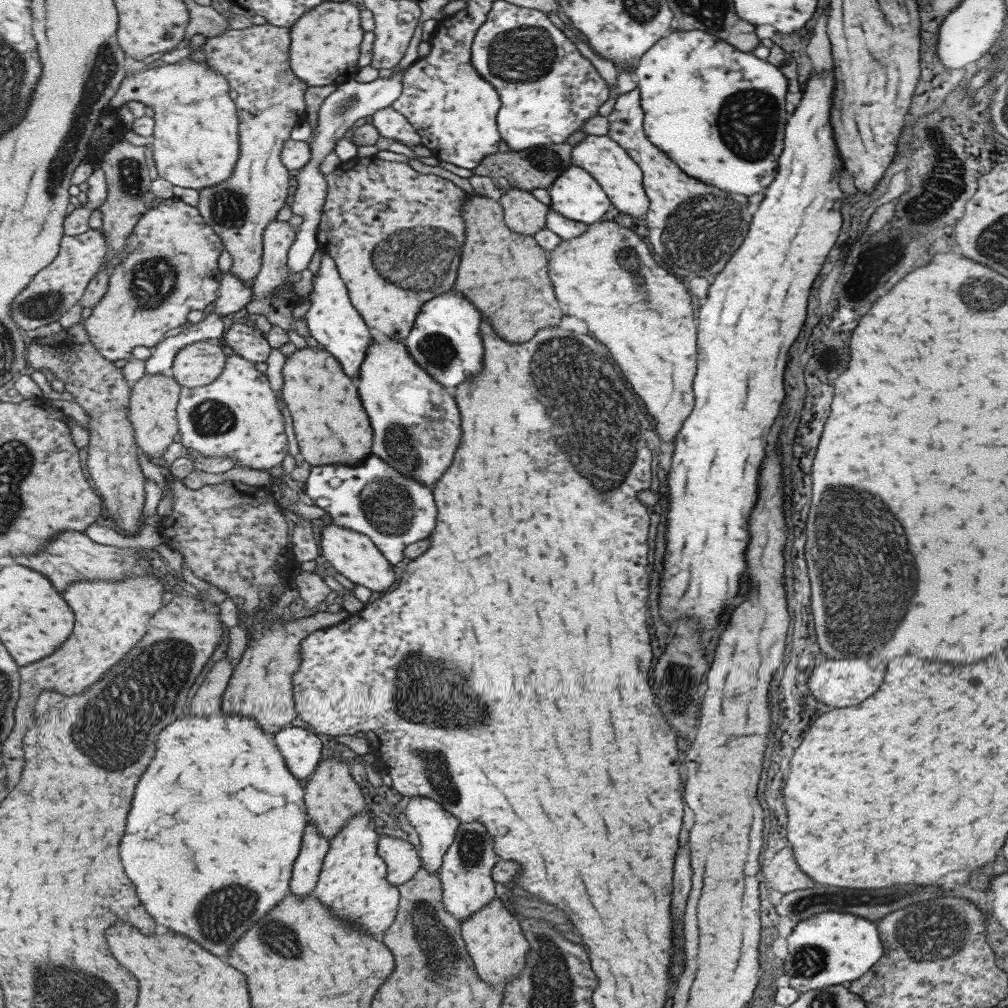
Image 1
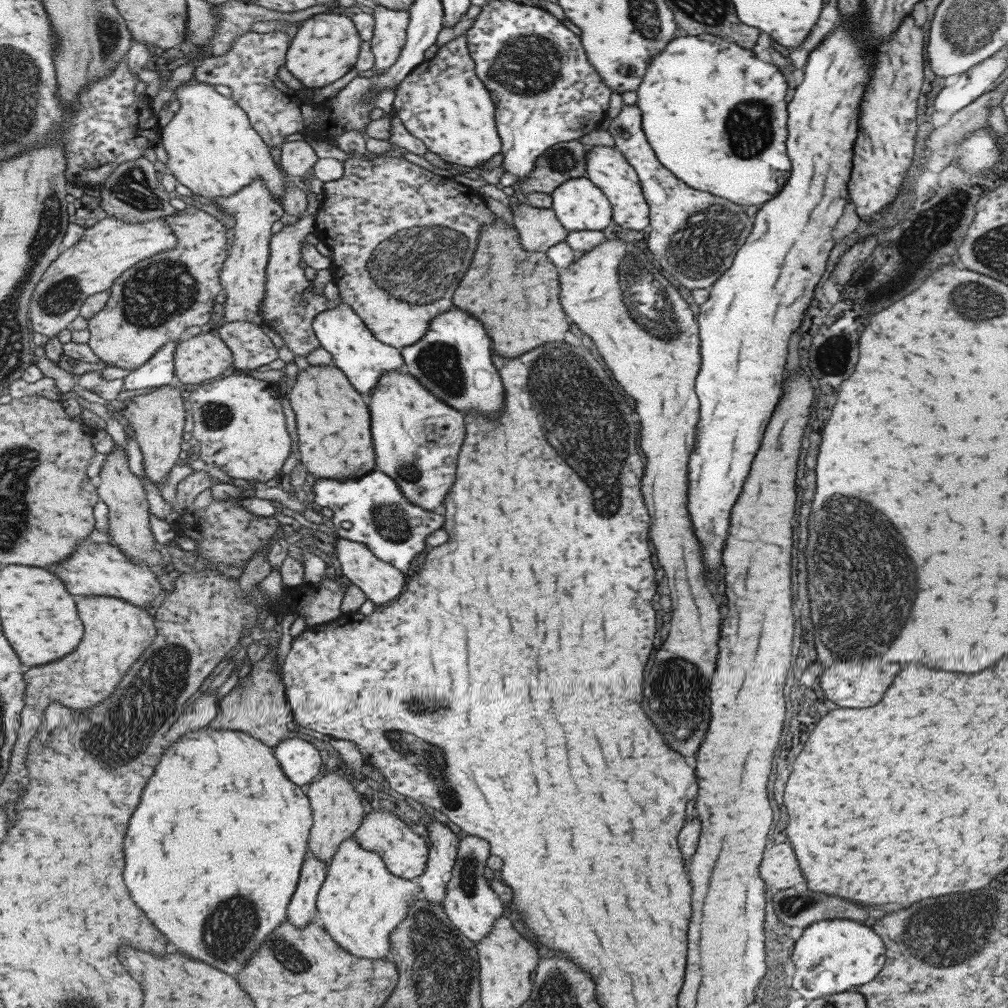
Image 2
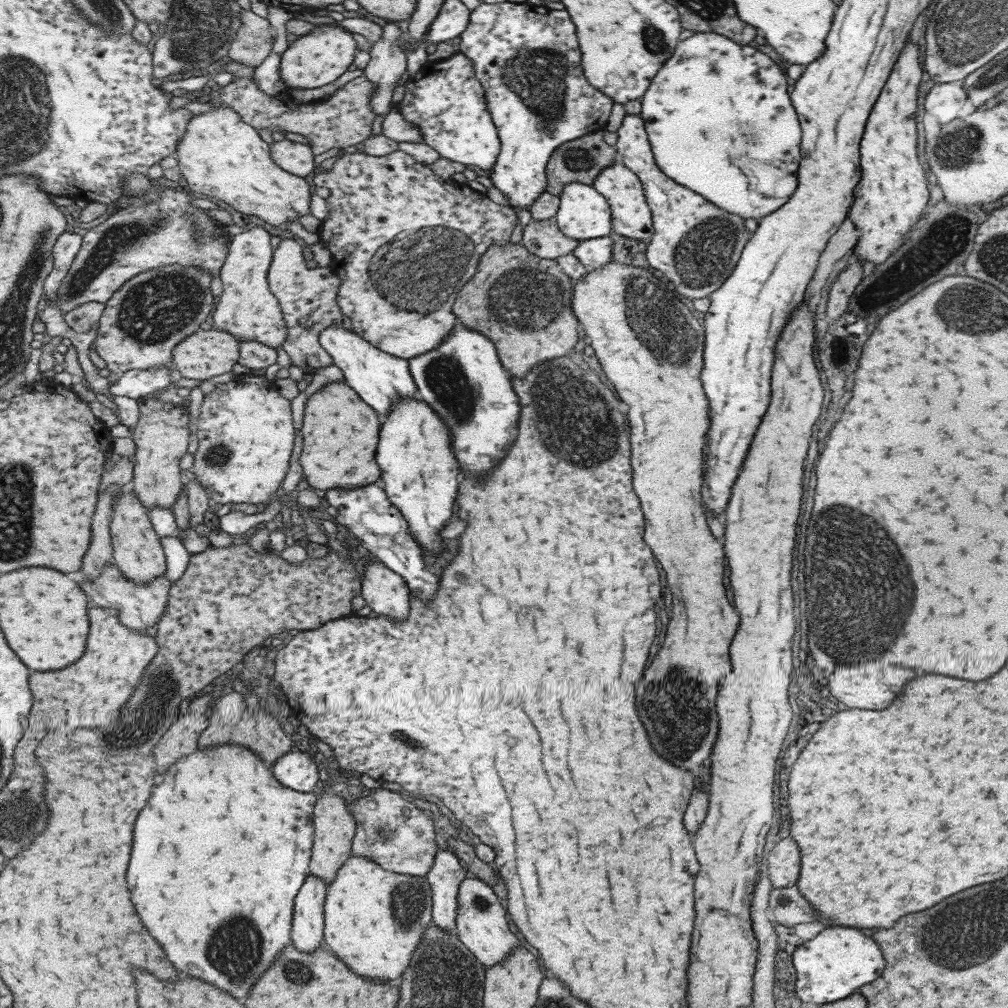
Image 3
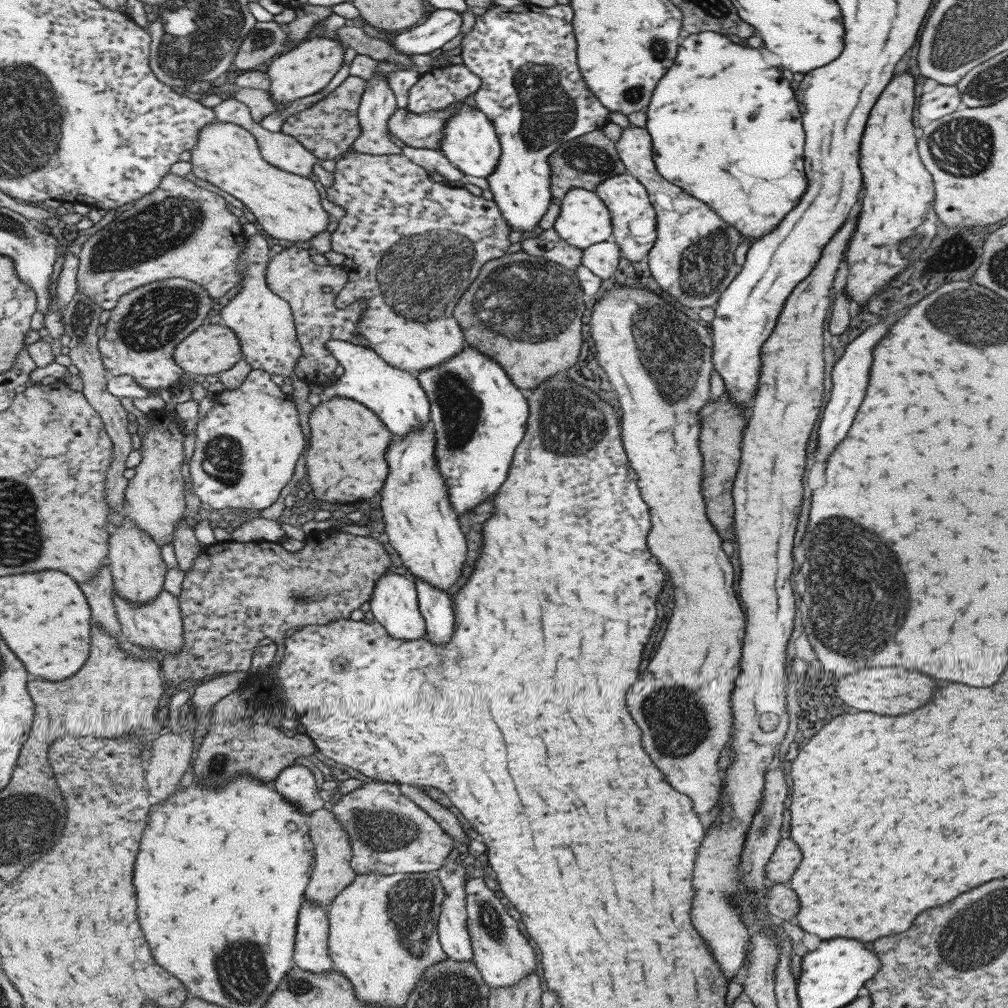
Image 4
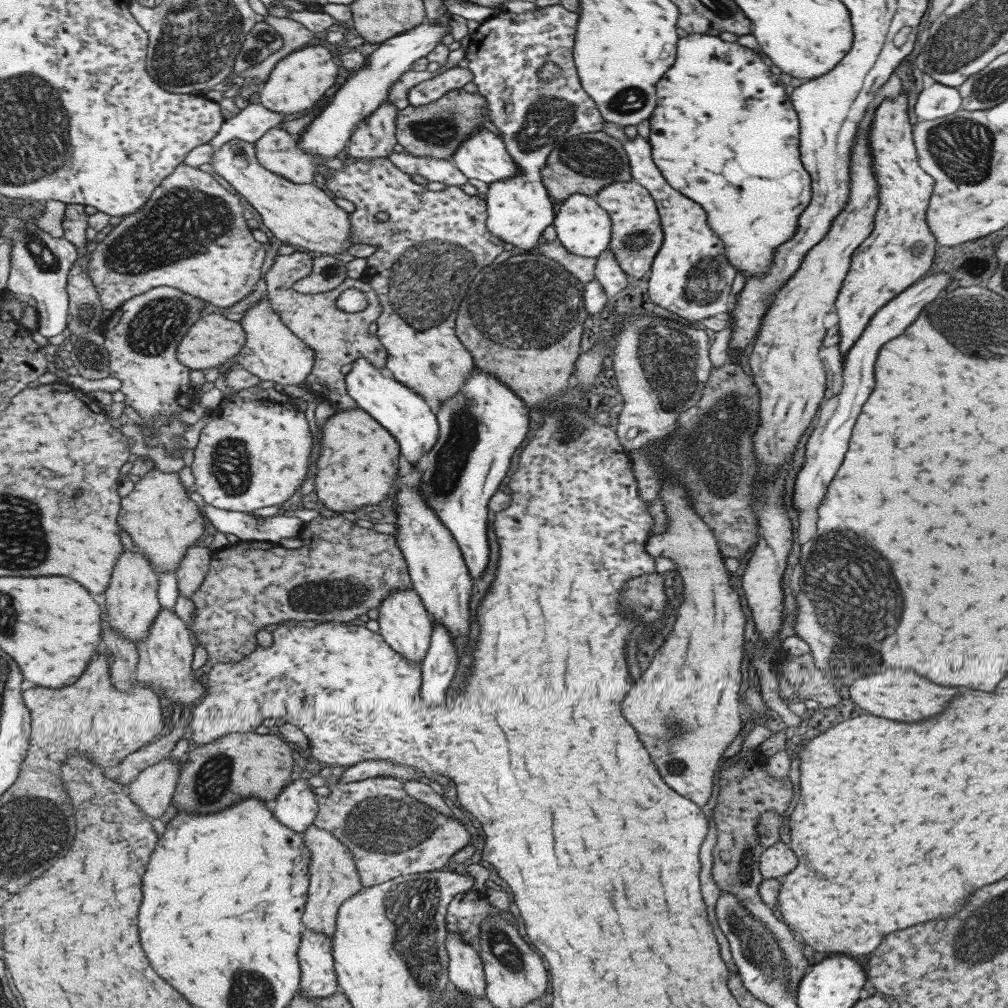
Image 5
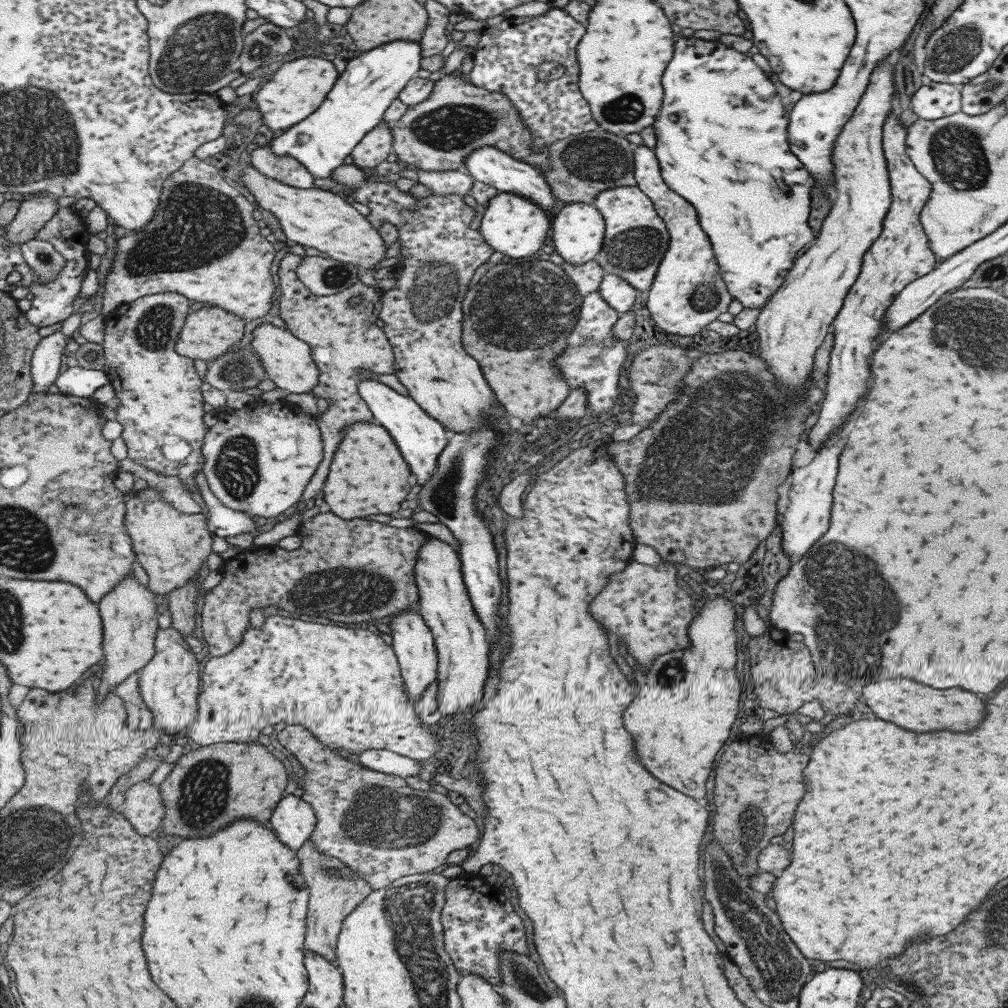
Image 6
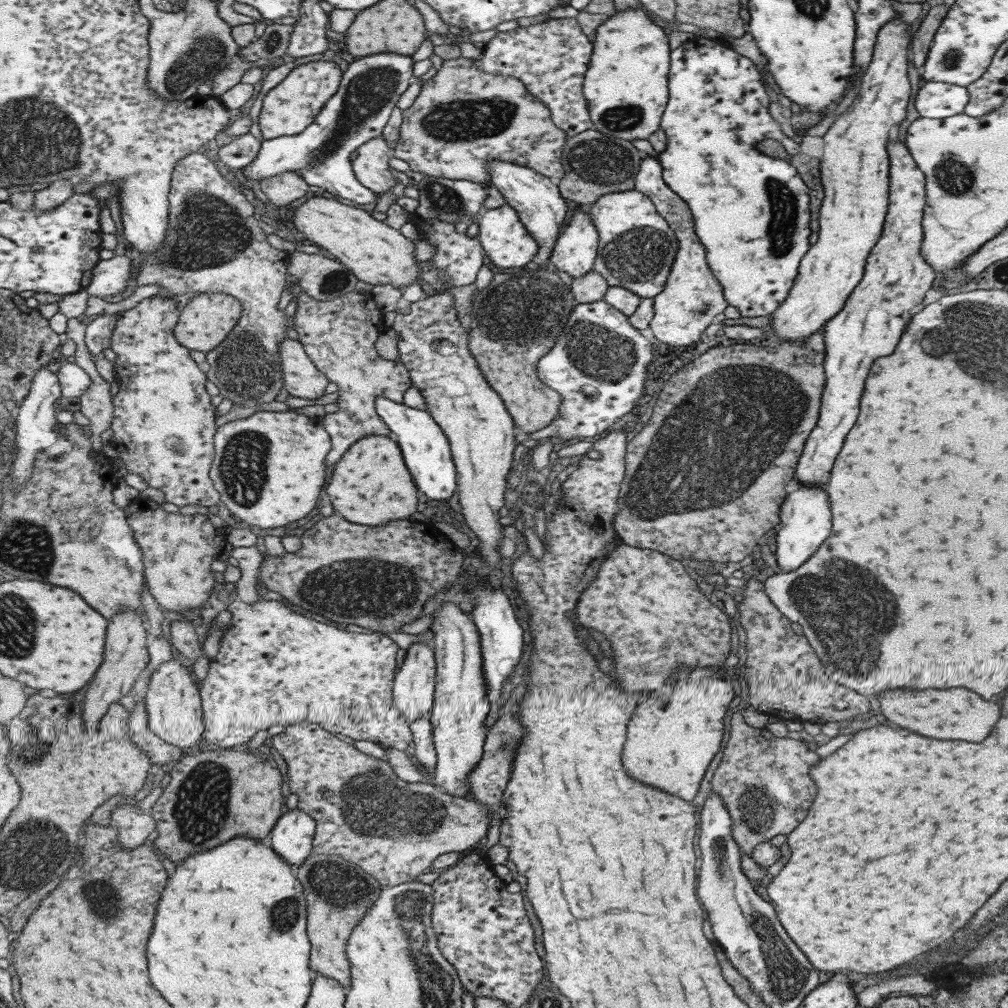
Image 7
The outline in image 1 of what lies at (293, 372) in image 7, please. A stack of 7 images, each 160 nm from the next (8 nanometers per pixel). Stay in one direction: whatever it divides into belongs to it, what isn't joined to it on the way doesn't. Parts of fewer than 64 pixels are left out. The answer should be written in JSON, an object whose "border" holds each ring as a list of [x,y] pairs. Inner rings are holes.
{"border":[[[264,23],[243,28],[243,30],[228,30],[225,34],[210,38],[206,42],[206,57],[210,67],[223,73],[238,93],[237,110],[240,115],[241,154],[236,164],[235,174],[231,180],[220,182],[199,190],[198,209],[203,218],[217,234],[221,235],[224,248],[232,257],[231,273],[241,277],[251,286],[254,278],[260,273],[264,257],[264,232],[267,222],[271,222],[281,208],[287,196],[287,180],[289,174],[285,166],[279,162],[281,146],[289,138],[289,132],[295,124],[305,120],[306,106],[303,103],[303,92],[306,82],[297,78],[290,66],[291,32],[287,28]]]}

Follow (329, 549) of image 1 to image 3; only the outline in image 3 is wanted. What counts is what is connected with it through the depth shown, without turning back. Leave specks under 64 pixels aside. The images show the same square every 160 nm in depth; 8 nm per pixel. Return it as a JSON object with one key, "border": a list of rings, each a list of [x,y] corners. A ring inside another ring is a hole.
{"border":[[[367,560],[361,566],[360,595],[365,604],[378,615],[401,622],[408,613],[406,582],[381,561]]]}

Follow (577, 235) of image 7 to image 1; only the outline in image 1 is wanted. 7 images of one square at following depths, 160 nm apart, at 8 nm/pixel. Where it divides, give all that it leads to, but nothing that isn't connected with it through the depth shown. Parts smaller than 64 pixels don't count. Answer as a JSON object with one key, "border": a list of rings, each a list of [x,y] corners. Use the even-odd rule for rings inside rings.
{"border":[[[569,165],[565,172],[561,172],[546,189],[550,193],[550,208],[561,216],[585,223],[601,221],[601,216],[610,207],[610,200],[603,192],[603,189],[593,180],[580,166]]]}

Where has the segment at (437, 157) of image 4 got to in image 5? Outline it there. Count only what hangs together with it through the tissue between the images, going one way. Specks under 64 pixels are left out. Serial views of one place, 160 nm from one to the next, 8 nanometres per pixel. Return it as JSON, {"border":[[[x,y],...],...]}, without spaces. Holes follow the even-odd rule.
{"border":[[[405,150],[399,153],[393,151],[386,157],[401,173],[419,175],[428,182],[442,182],[445,186],[459,187],[468,180],[449,159],[413,156]]]}

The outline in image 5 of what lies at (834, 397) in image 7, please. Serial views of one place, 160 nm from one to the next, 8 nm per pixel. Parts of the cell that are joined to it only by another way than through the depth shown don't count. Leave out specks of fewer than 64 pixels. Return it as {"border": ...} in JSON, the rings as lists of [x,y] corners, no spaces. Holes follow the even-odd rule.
{"border":[[[901,91],[896,98],[884,99],[874,109],[868,130],[868,145],[871,157],[870,167],[872,168],[875,183],[877,183],[878,205],[873,213],[873,226],[868,237],[851,253],[849,270],[838,290],[834,308],[837,314],[837,326],[839,329],[838,347],[840,359],[844,360],[844,354],[849,347],[857,340],[869,319],[887,301],[906,290],[917,278],[927,272],[934,259],[935,249],[938,248],[933,233],[930,232],[925,220],[925,213],[930,199],[933,178],[929,176],[920,166],[917,160],[917,153],[912,139],[912,125],[907,121],[907,95]]]}

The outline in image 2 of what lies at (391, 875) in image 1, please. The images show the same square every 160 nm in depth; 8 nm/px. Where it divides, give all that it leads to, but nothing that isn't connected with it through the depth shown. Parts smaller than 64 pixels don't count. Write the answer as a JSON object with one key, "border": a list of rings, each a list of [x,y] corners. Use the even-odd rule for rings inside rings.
{"border":[[[380,804],[376,810],[366,809],[362,823],[352,834],[357,844],[363,850],[371,850],[372,852],[373,830],[377,830],[377,852],[379,852],[379,832],[385,830],[385,834],[387,834],[387,854],[383,854],[383,859],[381,860],[389,873],[409,882],[412,879],[415,880],[416,877],[419,877],[424,872],[428,856],[428,847],[425,845],[425,840],[421,835],[411,831],[411,829],[409,829],[403,821],[397,819],[395,815],[391,815],[387,810],[381,809]]]}

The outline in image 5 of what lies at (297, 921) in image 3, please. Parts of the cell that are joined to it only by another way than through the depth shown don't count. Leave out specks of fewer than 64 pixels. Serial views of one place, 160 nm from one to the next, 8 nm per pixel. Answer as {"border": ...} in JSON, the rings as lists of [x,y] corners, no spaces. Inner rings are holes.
{"border":[[[305,929],[299,948],[301,996],[327,997],[338,990],[330,948],[330,938],[326,934]]]}

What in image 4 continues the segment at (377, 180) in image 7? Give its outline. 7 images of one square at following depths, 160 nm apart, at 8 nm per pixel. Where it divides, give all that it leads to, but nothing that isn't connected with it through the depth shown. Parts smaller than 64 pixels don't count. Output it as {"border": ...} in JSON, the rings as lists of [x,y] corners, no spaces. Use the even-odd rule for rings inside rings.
{"border":[[[386,60],[376,61],[376,71],[370,79],[366,80],[364,91],[358,102],[356,117],[360,124],[360,135],[356,137],[351,145],[353,152],[372,155],[400,153],[400,147],[396,146],[389,139],[386,122],[393,114],[393,111],[398,108],[388,81],[397,70],[401,69],[399,65],[395,65]]]}

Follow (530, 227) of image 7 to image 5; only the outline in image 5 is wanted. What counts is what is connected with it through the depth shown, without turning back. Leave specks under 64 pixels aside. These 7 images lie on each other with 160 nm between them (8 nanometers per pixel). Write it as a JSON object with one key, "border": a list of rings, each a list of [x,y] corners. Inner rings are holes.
{"border":[[[484,128],[473,131],[449,160],[467,179],[480,180],[487,185],[519,174],[502,139]]]}

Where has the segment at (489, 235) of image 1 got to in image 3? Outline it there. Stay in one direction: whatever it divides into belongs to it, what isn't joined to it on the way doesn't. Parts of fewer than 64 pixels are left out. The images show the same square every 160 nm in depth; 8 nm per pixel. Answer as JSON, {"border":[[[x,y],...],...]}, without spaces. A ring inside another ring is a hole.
{"border":[[[519,242],[491,245],[480,254],[472,277],[458,289],[452,313],[457,323],[485,335],[493,343],[500,365],[509,371],[510,376],[525,378],[532,366],[567,354],[577,342],[578,322],[570,307],[572,284],[572,279],[561,270],[555,259],[539,258]],[[499,320],[505,320],[507,326],[501,326]]]}

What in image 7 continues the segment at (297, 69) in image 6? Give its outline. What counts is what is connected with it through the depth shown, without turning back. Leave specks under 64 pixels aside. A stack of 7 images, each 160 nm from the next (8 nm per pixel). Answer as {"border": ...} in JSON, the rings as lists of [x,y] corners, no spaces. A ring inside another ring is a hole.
{"border":[[[327,57],[319,61],[300,64],[290,70],[276,86],[264,95],[262,100],[259,127],[263,140],[296,135],[311,125],[315,116],[327,104],[328,98],[337,90],[341,75],[342,70]]]}

